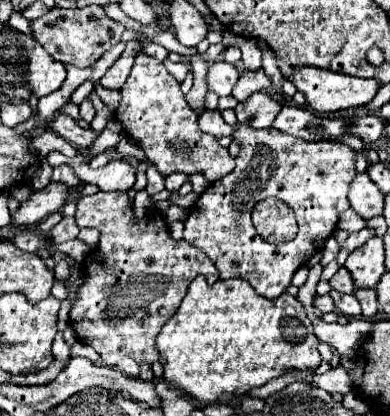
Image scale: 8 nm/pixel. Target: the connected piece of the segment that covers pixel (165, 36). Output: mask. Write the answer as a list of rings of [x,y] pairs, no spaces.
[[[167,30],[159,32],[152,38],[145,38],[142,41],[142,47],[149,42],[159,44],[163,46],[167,51],[176,52],[183,56],[190,56],[199,53],[195,47],[188,48],[181,45],[175,36]]]

